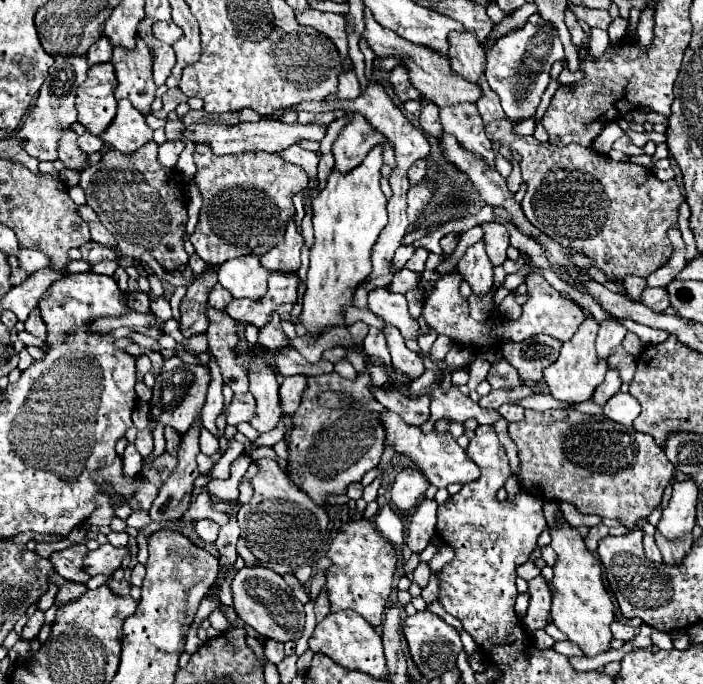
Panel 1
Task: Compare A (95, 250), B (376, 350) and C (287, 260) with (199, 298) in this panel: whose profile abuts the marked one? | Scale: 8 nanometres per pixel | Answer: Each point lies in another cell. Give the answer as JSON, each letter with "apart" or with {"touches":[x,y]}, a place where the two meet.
{"A":"apart","B":"apart","C":"apart"}

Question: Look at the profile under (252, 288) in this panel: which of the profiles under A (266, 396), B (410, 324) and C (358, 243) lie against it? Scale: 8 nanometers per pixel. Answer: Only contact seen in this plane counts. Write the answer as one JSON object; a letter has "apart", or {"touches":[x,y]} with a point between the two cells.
{"A":"apart","B":"apart","C":"apart"}

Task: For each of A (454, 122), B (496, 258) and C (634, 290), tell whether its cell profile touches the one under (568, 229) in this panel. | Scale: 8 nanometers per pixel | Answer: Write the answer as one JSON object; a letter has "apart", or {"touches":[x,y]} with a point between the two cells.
{"A":{"touches":[486,134]},"B":"apart","C":{"touches":[633,275]}}

